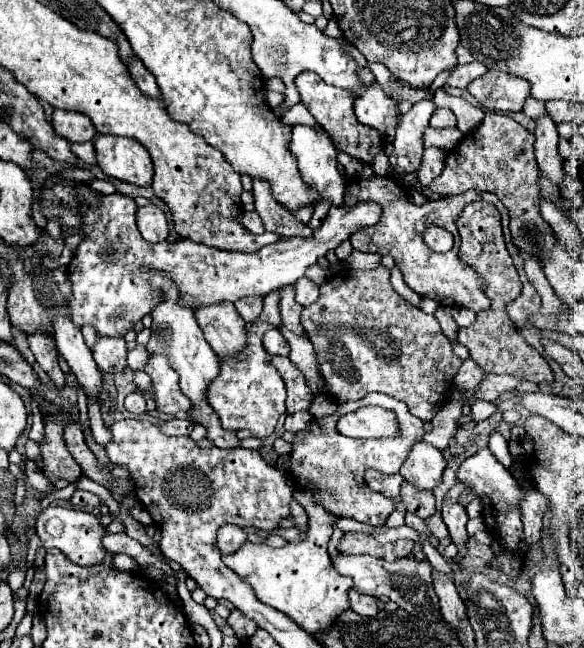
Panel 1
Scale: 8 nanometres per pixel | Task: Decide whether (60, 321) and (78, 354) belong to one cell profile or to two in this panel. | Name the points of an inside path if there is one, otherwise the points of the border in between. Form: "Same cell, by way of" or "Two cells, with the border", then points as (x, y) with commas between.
Same cell, by way of (62, 339)

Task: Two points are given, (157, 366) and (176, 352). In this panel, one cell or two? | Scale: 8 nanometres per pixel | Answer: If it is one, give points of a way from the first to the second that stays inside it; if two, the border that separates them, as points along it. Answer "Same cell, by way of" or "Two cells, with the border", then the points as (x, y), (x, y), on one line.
Two cells, with the border (150, 355), (162, 354), (168, 358), (171, 368), (178, 374), (181, 392), (191, 401), (191, 409), (188, 412)

